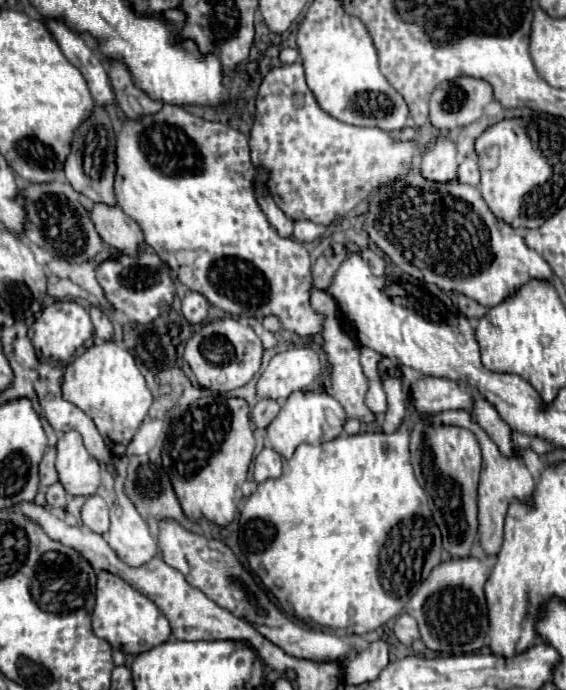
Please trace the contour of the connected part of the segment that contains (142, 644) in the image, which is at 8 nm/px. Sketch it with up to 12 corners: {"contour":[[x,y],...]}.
{"contour":[[97,574],[93,632],[125,654],[171,638],[169,620],[123,578]]}

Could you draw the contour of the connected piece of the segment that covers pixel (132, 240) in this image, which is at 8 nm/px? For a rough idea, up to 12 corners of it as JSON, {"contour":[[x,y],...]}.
{"contour":[[93,204],[89,216],[107,246],[135,256],[143,232],[119,206]]}

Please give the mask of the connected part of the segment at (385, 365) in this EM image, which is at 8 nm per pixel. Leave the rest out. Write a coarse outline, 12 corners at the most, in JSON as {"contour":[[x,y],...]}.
{"contour":[[387,358],[379,360],[379,378],[385,374],[403,376],[401,364]]}

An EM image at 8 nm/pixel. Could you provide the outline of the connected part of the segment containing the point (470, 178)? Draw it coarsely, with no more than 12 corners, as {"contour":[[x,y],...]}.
{"contour":[[475,154],[459,164],[457,180],[479,184],[479,168]]}

